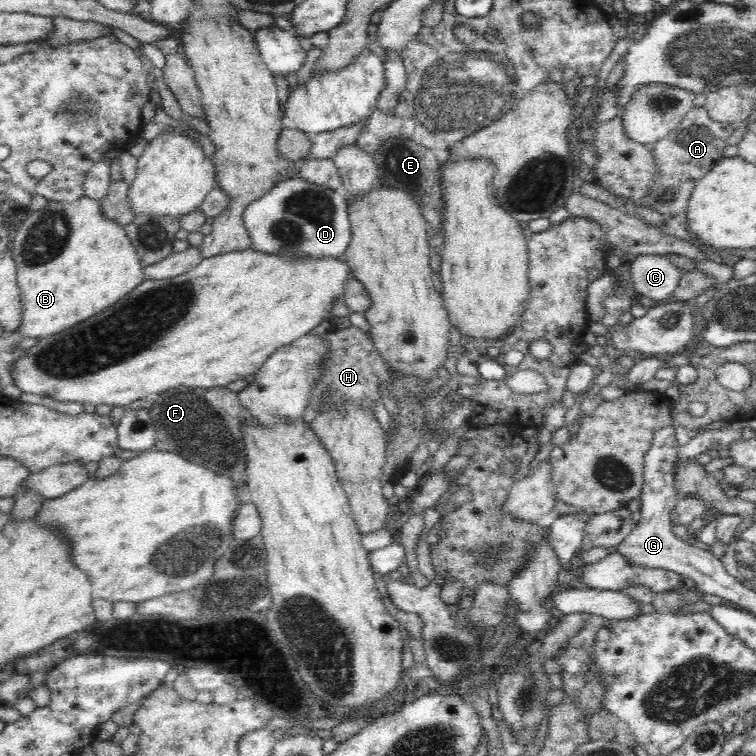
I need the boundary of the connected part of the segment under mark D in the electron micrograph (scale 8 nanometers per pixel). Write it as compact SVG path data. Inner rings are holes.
M298 176L277 182L277 185L261 199L247 204L243 212L243 223L249 232L252 250L282 257L296 255L296 257L310 257L310 259L342 258L352 236L348 202L342 191L312 184Z

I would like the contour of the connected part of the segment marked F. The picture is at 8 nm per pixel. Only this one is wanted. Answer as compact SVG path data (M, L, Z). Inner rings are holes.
M184 386L170 388L153 398L149 413L156 427L155 451L174 452L189 462L202 465L234 483L240 483L240 487L245 489L243 476L247 461L242 424L252 424L254 418L240 404L237 392L232 392L227 387ZM196 412L200 412L200 416Z

